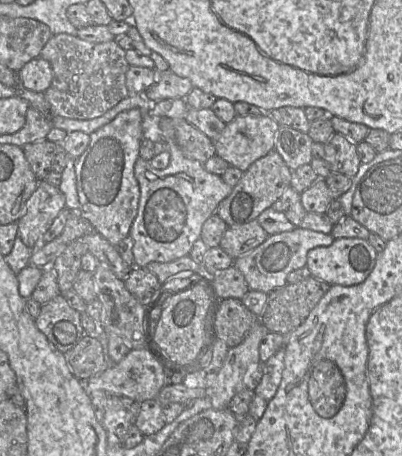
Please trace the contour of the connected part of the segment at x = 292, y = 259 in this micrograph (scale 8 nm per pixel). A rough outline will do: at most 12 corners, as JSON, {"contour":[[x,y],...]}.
{"contour":[[295,226],[234,259],[250,290],[269,293],[306,266],[330,233]]}

